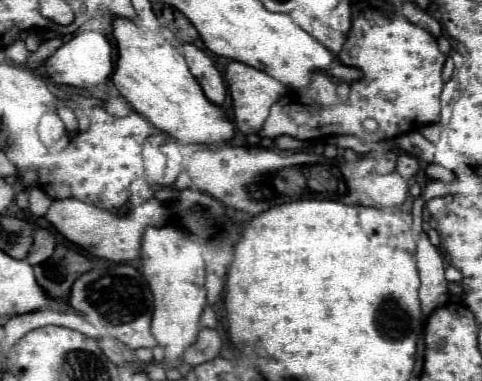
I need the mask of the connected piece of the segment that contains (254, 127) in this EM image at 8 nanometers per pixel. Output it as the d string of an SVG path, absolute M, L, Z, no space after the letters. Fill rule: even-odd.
M232 61L226 67L226 81L230 87L232 101L234 101L234 121L236 121L238 131L242 131L242 133L258 133L268 117L270 105L286 93L286 87L280 81L276 81L268 73L262 73L250 65L240 63L240 61ZM240 81L244 81L244 83L240 83Z

